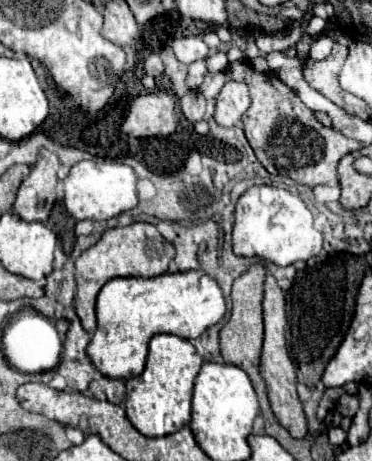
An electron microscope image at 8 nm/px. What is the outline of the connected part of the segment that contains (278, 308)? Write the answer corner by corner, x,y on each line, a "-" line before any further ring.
272,275
266,277
264,281
264,299
262,299
262,311
264,311
264,347
262,347
262,361
260,361
260,373
266,381
268,387
268,399
272,405
272,411
276,419
280,421
282,427
288,429
292,437
306,437
308,425
306,425
306,415
302,409
302,403
296,395
296,369
290,361
288,349
286,349
286,339
284,339
284,329
286,329
286,303
284,303
284,293
278,287
276,279

